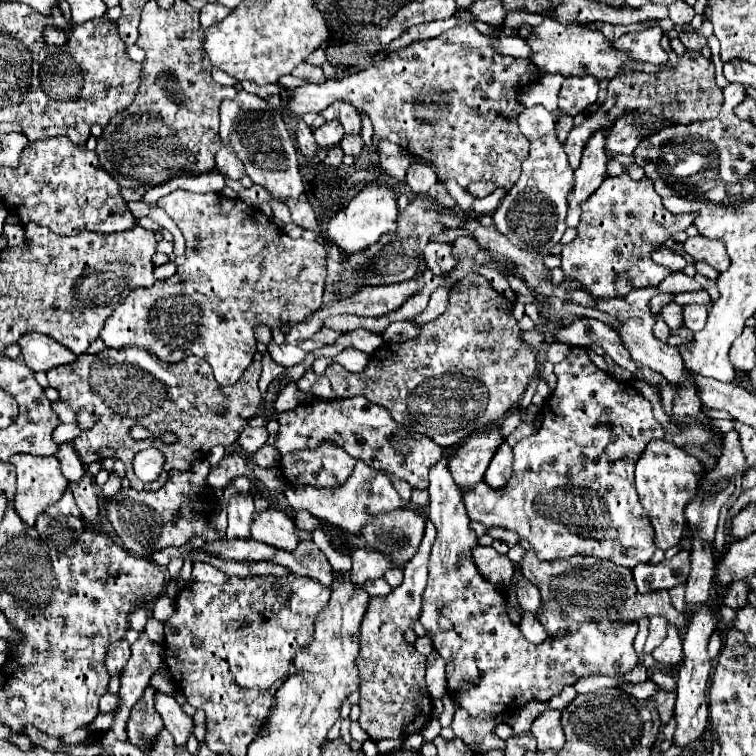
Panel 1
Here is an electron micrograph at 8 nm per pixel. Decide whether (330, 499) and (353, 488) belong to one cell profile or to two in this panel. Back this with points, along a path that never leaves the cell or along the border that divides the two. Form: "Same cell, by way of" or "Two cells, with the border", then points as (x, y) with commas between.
Same cell, by way of (341, 498)

